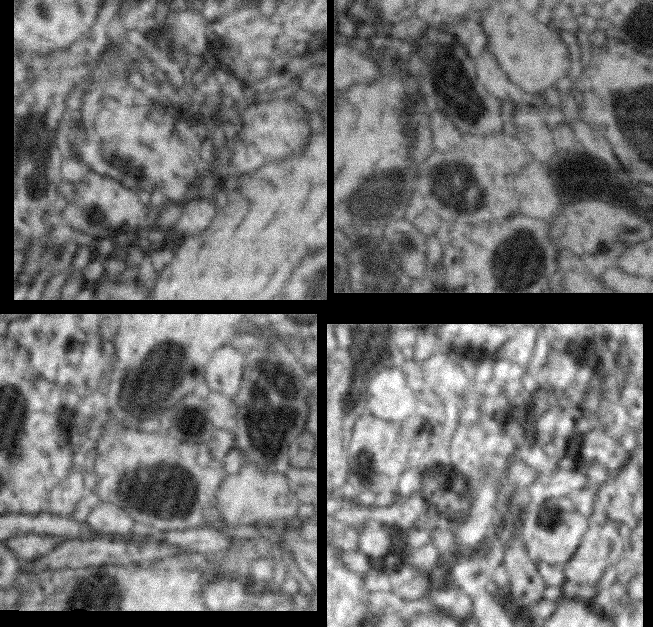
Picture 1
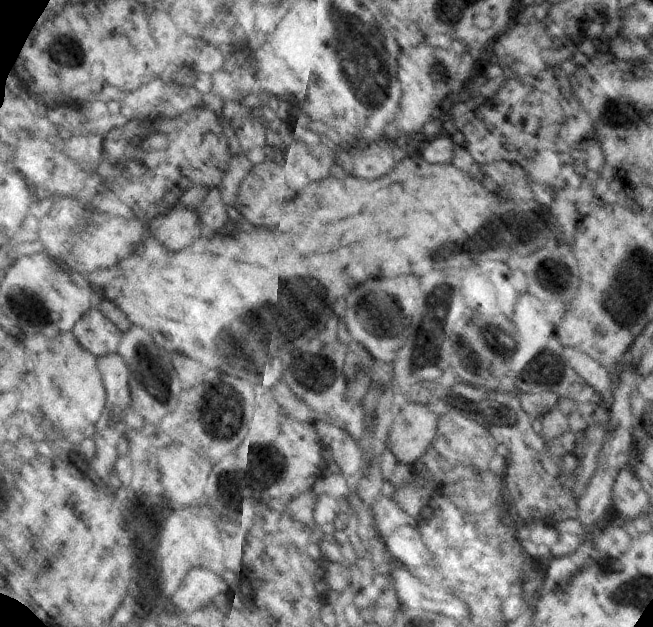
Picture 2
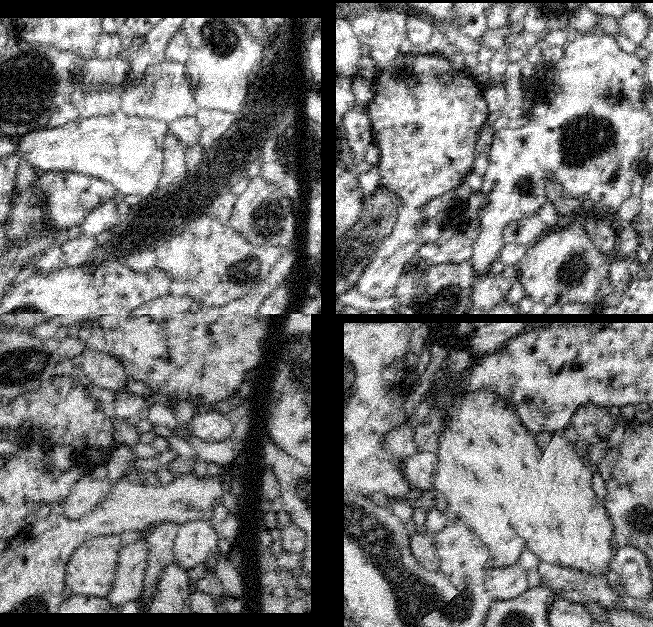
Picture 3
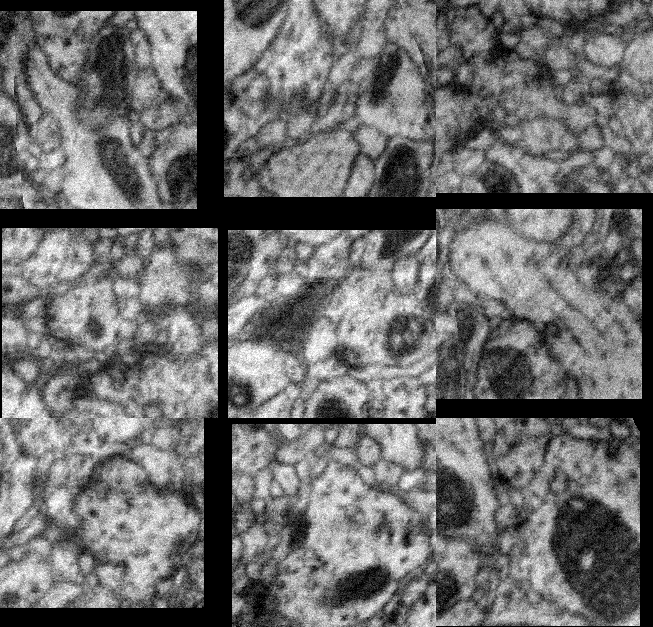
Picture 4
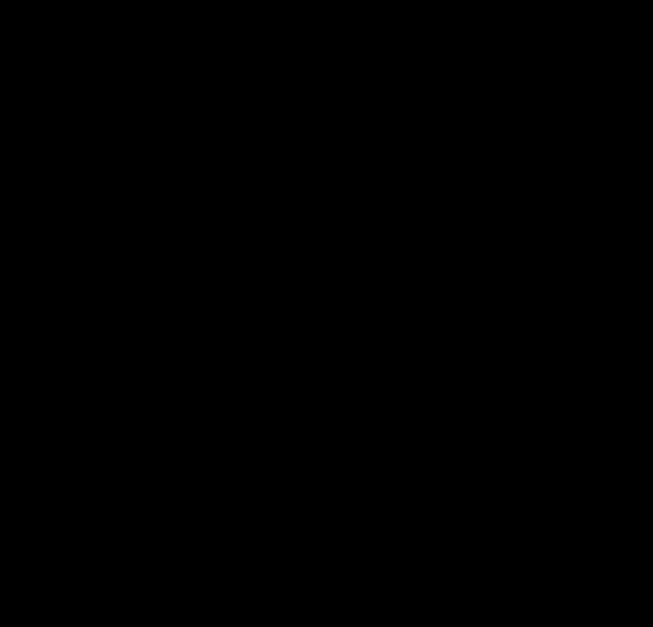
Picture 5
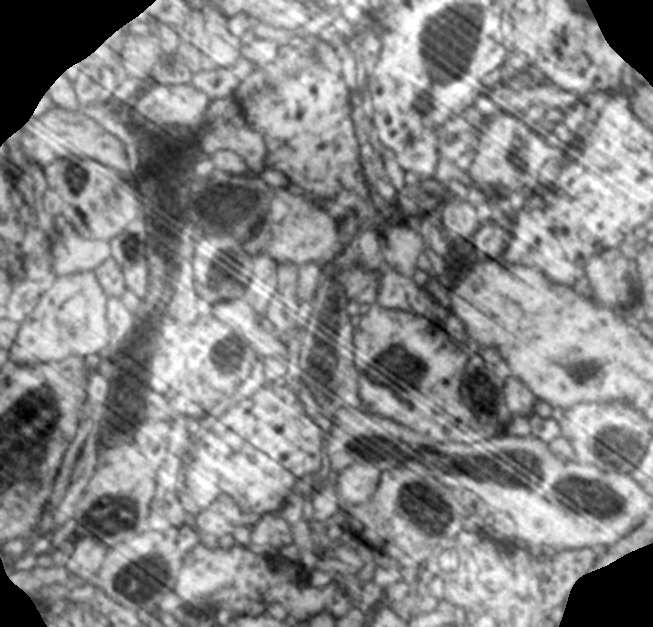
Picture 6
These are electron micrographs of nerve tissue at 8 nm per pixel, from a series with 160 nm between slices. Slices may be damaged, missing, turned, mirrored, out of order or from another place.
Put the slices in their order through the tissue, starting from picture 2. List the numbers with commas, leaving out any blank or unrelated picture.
2, 1, 4, 6, 3

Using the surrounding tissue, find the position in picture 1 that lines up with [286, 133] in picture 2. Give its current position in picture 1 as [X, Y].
[200, 113]

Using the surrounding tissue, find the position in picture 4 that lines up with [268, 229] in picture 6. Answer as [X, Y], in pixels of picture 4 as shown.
[56, 599]

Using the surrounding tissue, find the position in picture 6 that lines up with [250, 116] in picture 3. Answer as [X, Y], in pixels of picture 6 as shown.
[146, 213]

